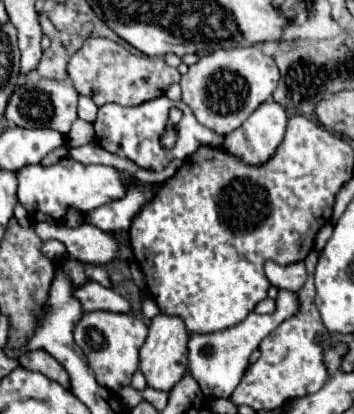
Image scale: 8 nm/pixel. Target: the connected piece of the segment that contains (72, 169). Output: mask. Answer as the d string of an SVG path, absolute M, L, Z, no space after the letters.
M64 157L60 163L52 167L28 165L20 169L16 177L18 177L18 201L28 211L32 221L46 221L46 223L60 223L68 209L88 213L96 207L122 199L130 185L138 187L140 191L152 189L152 183L142 183L128 171L120 171L116 167L106 165L82 165L70 157Z

